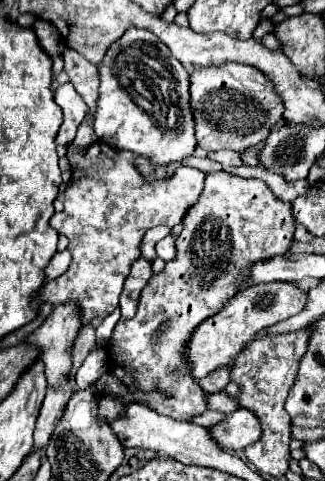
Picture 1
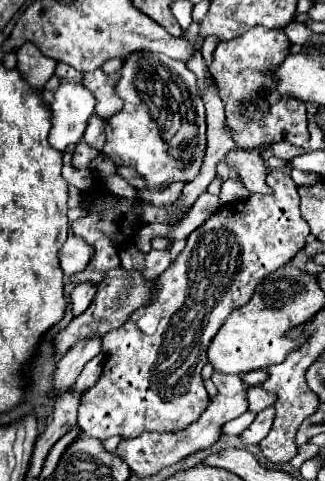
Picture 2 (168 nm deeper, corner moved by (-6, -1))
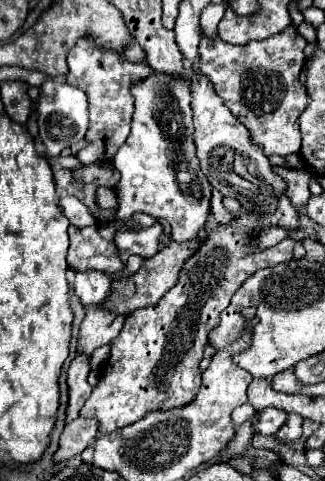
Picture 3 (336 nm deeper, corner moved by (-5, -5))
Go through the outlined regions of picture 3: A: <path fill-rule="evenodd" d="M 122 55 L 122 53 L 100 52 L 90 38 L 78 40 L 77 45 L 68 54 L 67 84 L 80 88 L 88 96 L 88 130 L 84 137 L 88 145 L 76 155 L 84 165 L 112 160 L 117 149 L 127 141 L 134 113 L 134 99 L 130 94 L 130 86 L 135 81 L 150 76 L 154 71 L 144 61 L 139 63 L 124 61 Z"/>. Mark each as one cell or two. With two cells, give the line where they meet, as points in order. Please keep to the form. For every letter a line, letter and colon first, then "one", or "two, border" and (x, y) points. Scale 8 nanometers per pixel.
A: one

